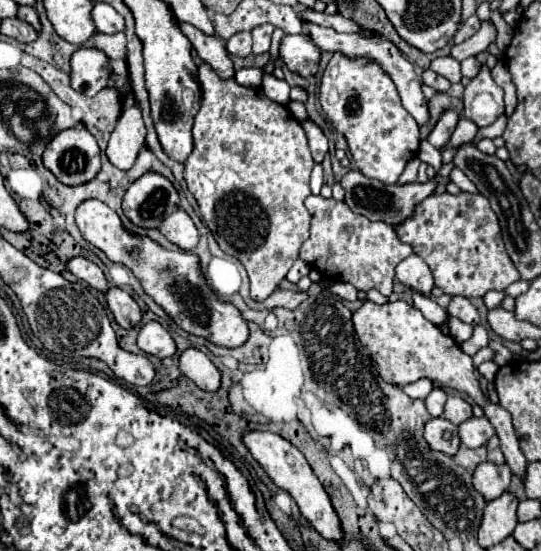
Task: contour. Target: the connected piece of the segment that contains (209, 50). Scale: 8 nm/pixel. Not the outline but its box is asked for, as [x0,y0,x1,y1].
[179,23,235,79]

